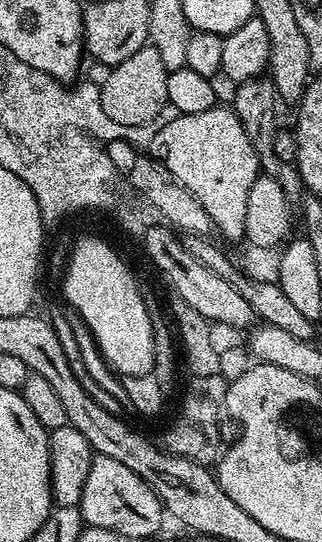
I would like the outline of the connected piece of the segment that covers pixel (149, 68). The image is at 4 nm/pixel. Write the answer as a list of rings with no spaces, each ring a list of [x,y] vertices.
[[[145,46],[130,54],[126,62],[118,62],[107,69],[108,77],[100,84],[100,105],[104,120],[113,120],[120,128],[140,128],[151,120],[161,119],[160,111],[169,107],[166,94],[168,67],[162,63],[158,50]]]

